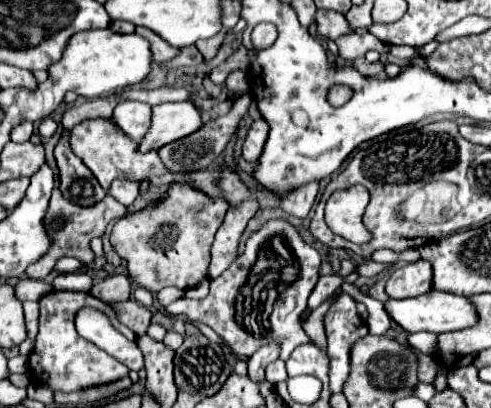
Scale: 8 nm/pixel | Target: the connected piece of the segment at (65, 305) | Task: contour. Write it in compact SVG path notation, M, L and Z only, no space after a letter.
M53 290L53 292L45 294L39 300L39 310L41 310L39 312L39 334L37 334L37 342L33 348L35 352L29 354L29 368L31 368L33 380L45 384L51 390L73 392L73 390L81 390L87 386L107 384L107 382L128 376L130 371L124 364L117 362L113 356L109 356L105 350L97 348L93 342L89 342L77 334L75 314L83 306L95 306L97 310L107 314L107 318L111 320L115 330L119 330L125 338L135 340L135 334L129 328L125 328L115 318L113 310L99 298L95 298L91 294L83 294L83 292L65 292L65 290Z

